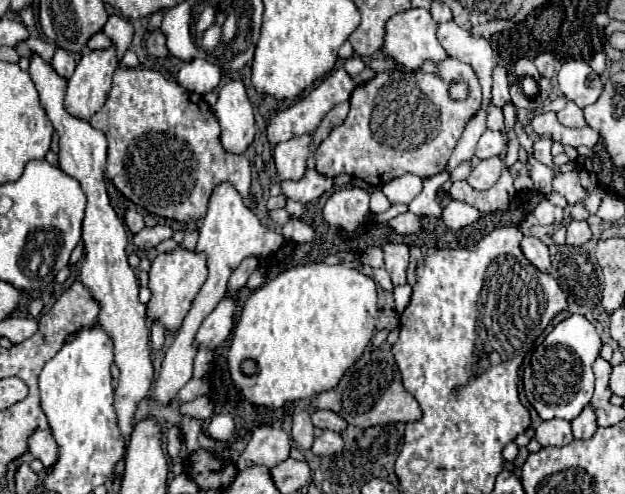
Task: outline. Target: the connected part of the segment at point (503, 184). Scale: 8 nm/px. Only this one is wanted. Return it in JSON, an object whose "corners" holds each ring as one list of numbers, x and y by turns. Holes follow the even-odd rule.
{"corners":[[505,168,496,184,487,191,473,190,467,181,457,181,452,184,448,192,453,200,471,204,483,213,503,211,509,208,510,198,517,195,514,180],[465,190,465,192,463,192]]}

